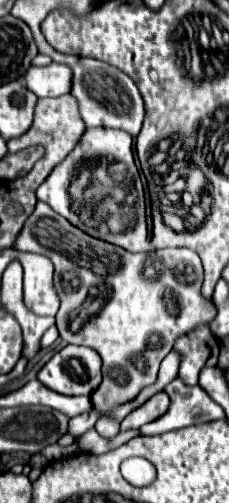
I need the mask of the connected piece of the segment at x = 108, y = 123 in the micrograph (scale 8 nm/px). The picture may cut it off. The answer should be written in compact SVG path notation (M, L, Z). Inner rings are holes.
M30 26L38 52L40 54L50 54L50 58L54 62L66 64L72 68L72 90L70 94L78 100L78 110L80 116L84 118L84 124L90 126L102 126L102 128L118 128L128 132L132 138L138 136L140 128L142 128L142 120L144 120L144 102L142 96L136 88L136 84L132 82L130 76L126 76L124 72L120 72L118 68L104 64L100 60L94 58L80 58L80 56L66 56L60 54L56 50L52 50L48 46L48 42L42 38L40 26Z

